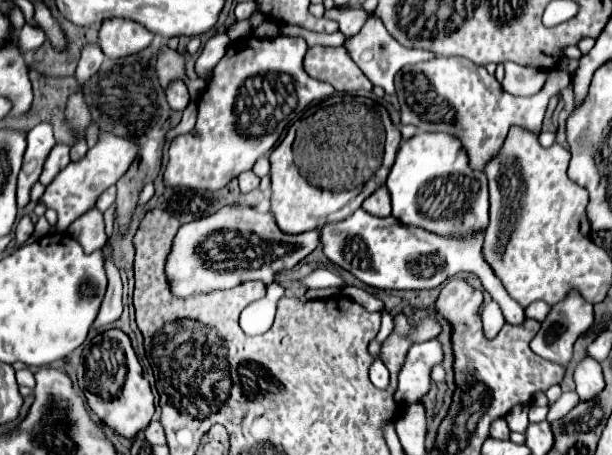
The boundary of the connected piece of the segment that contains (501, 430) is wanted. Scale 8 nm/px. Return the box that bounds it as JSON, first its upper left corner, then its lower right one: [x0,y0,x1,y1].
[491,419,509,439]

